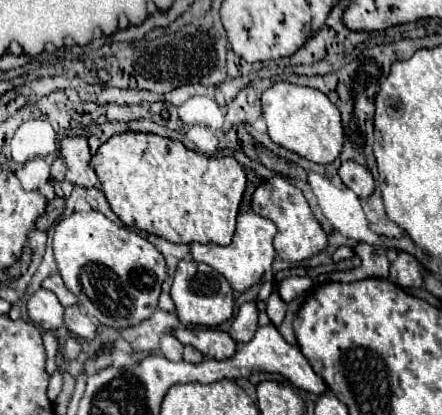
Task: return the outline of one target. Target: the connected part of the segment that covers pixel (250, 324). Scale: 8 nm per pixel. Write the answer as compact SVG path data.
M250 301L238 309L238 315L232 321L230 335L238 343L248 343L254 337L256 329L258 329L258 309L254 301Z

